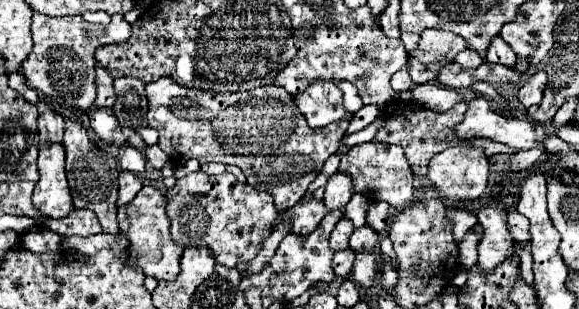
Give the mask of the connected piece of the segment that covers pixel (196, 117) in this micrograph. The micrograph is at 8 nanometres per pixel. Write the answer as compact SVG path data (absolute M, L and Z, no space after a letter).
M159 78L149 82L145 92L149 100L149 128L159 132L157 144L173 164L181 164L191 158L201 164L235 164L243 170L253 188L273 196L279 212L301 200L307 186L321 172L325 160L337 152L337 146L349 128L349 120L337 120L319 130L307 128L293 96L275 84L251 92L217 94L183 88L171 78Z

